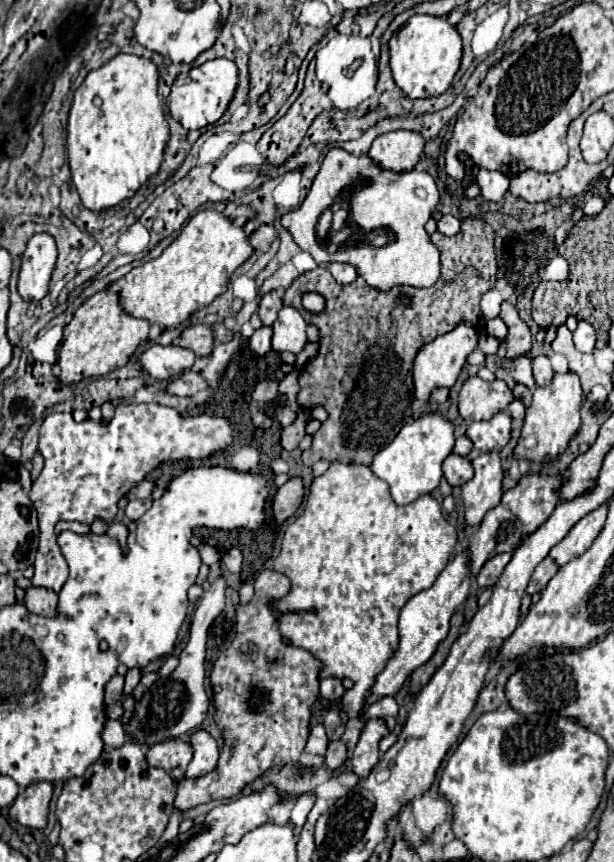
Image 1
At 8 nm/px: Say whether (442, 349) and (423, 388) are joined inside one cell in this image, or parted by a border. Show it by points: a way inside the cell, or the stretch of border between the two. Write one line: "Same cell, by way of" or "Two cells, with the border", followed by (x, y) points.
Same cell, by way of (429, 366)

